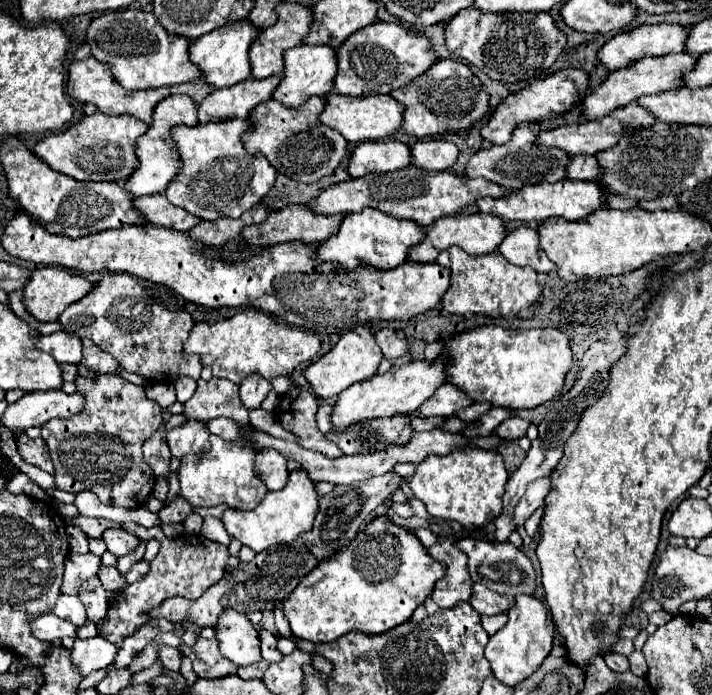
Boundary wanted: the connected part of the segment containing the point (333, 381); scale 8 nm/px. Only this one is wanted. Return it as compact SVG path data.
M358 326L350 332L346 332L338 344L324 356L320 356L316 362L312 362L308 368L304 368L304 378L310 382L314 394L318 398L324 398L324 400L332 400L336 398L344 388L356 384L356 382L362 382L362 380L368 380L370 376L376 374L378 370L378 364L382 360L382 352L374 340L374 334L370 332L368 326Z

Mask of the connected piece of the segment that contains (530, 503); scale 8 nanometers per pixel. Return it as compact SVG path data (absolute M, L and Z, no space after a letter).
M540 478L528 484L526 494L520 498L518 506L514 508L514 518L512 518L514 526L522 526L536 508L544 506L544 498L548 492L550 492L550 478Z

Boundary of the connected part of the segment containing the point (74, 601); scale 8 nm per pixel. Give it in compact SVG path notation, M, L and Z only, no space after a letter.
M60 596L60 600L56 602L56 608L54 608L54 614L58 618L64 618L64 620L70 620L72 624L76 626L82 626L86 622L86 612L84 612L84 606L80 604L78 596Z

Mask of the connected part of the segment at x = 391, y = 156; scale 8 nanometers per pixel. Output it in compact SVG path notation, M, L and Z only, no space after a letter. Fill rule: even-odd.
M360 142L346 166L350 178L362 178L368 172L390 172L410 164L410 148L402 142Z

